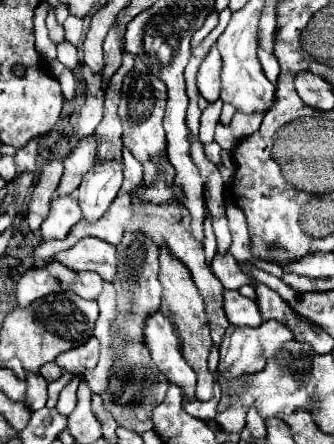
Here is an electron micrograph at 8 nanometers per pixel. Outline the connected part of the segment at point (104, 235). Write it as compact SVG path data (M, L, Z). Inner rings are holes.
M117 195L115 197L115 203L111 203L109 211L95 223L87 223L85 219L81 219L73 229L71 233L63 239L63 241L43 241L35 253L33 253L33 259L35 263L45 263L49 261L53 255L57 255L59 251L65 251L69 247L73 247L79 239L85 239L85 237L97 237L97 239L103 239L111 245L119 245L121 243L121 237L127 233L127 231L143 231L143 235L147 235L149 239L153 241L165 241L169 245L169 251L179 259L183 261L189 271L193 273L193 281L201 293L201 297L213 297L213 301L223 301L223 291L225 287L221 285L221 281L209 271L207 263L205 263L205 255L203 255L203 249L199 247L199 243L193 239L193 235L189 233L189 211L185 207L175 207L175 203L165 203L163 207L151 207L151 203L141 203L137 209L133 207L131 203L131 195Z

